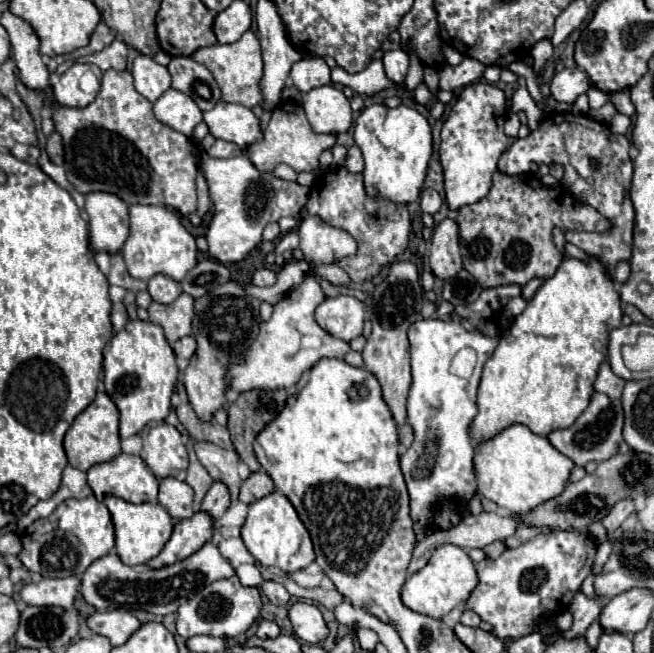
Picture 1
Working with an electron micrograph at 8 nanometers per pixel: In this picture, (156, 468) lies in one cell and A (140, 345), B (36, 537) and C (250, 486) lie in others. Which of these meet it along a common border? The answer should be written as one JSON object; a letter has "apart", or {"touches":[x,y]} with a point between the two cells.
{"A":{"touches":[155,422]},"B":"apart","C":"apart"}

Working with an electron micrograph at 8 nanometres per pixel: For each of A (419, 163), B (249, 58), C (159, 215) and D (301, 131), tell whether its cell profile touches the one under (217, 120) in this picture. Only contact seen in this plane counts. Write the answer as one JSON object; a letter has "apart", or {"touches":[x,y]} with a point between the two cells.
{"A":"apart","B":{"touches":[236,102]},"C":"apart","D":{"touches":[254,142]}}

